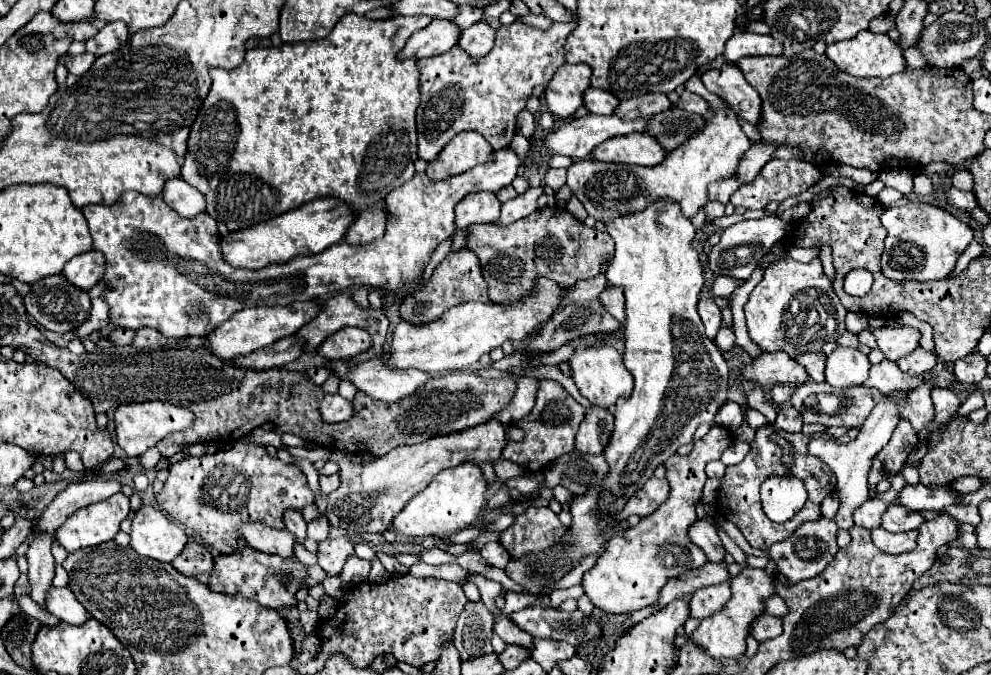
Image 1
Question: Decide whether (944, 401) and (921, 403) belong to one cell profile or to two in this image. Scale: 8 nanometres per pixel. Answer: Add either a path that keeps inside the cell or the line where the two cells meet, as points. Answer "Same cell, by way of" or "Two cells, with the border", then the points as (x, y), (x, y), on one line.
Two cells, with the border (919, 436), (921, 434), (924, 434), (926, 429), (928, 429), (928, 427), (930, 427), (930, 425), (934, 423), (935, 409), (931, 396)

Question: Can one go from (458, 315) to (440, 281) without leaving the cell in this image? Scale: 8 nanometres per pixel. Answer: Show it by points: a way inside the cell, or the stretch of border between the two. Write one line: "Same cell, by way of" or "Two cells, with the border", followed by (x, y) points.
Two cells, with the border (402, 320), (414, 325), (428, 324), (440, 318), (446, 312), (446, 309), (453, 306), (472, 301), (480, 303), (491, 302)

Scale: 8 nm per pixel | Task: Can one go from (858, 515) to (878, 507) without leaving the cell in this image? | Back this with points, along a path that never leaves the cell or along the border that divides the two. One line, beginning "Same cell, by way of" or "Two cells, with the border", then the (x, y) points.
Same cell, by way of (864, 514)

